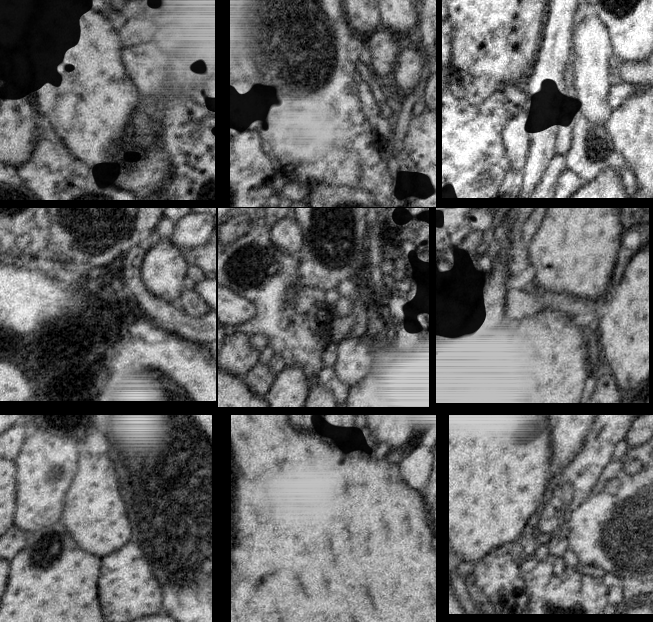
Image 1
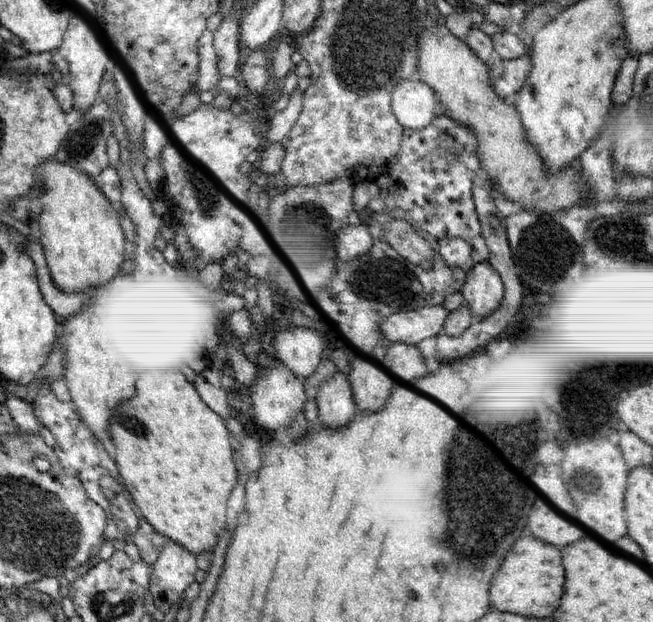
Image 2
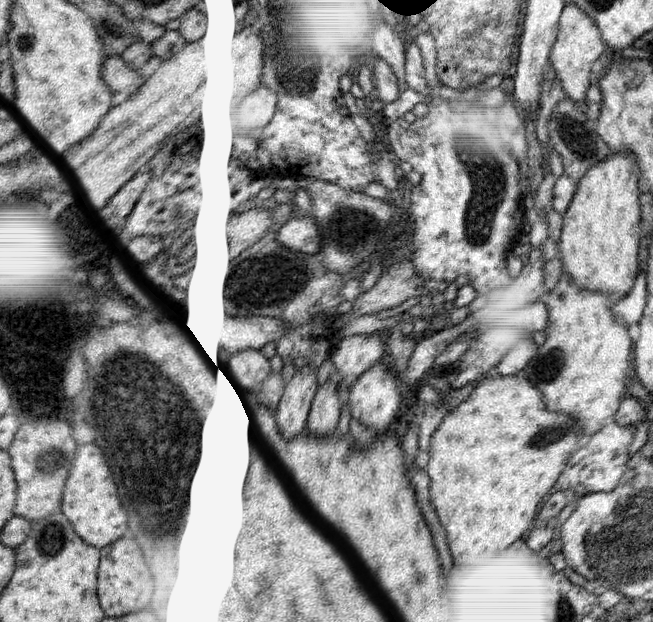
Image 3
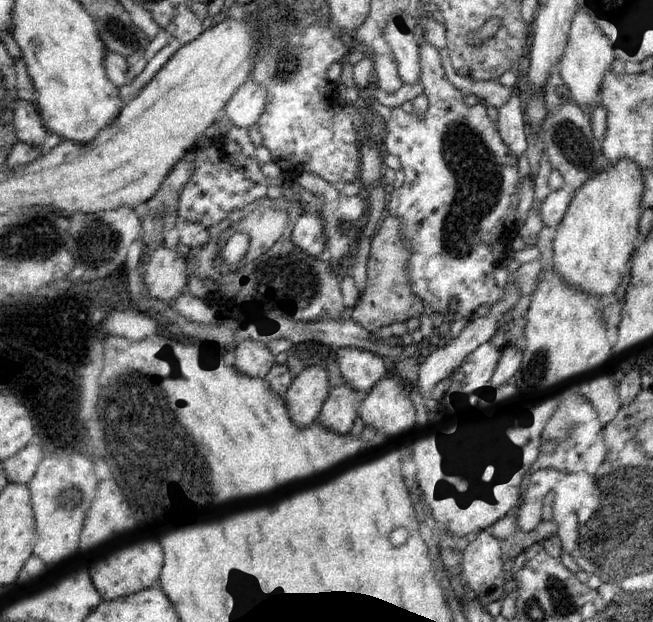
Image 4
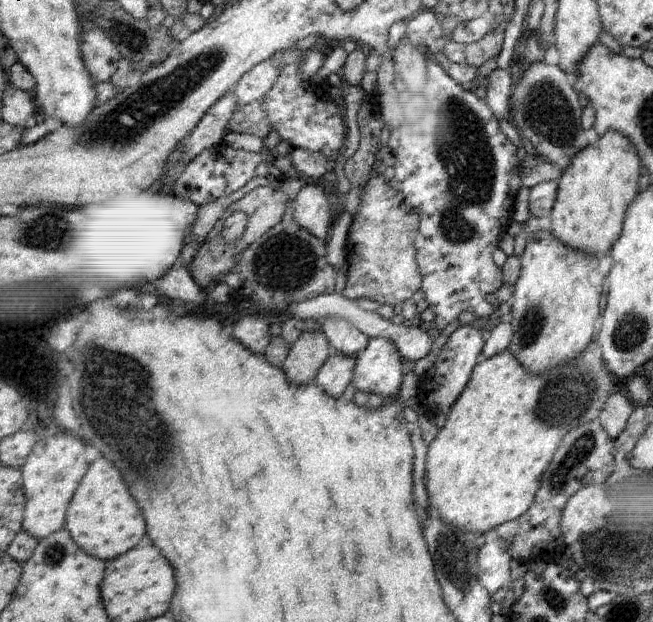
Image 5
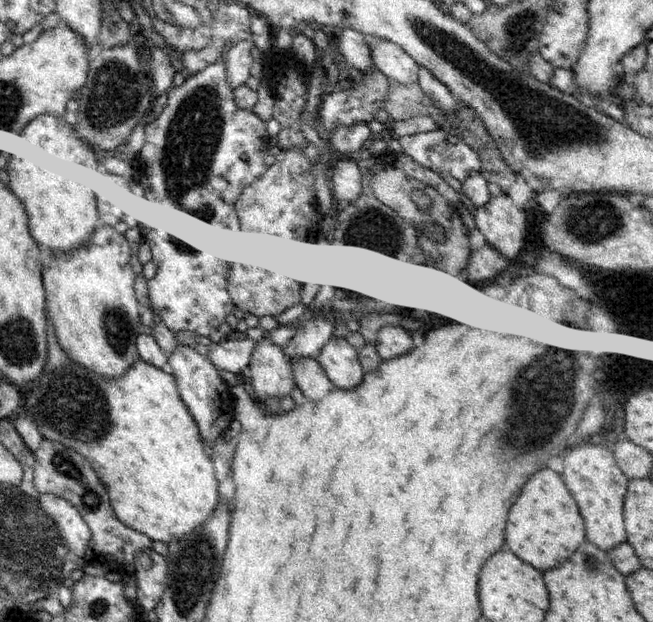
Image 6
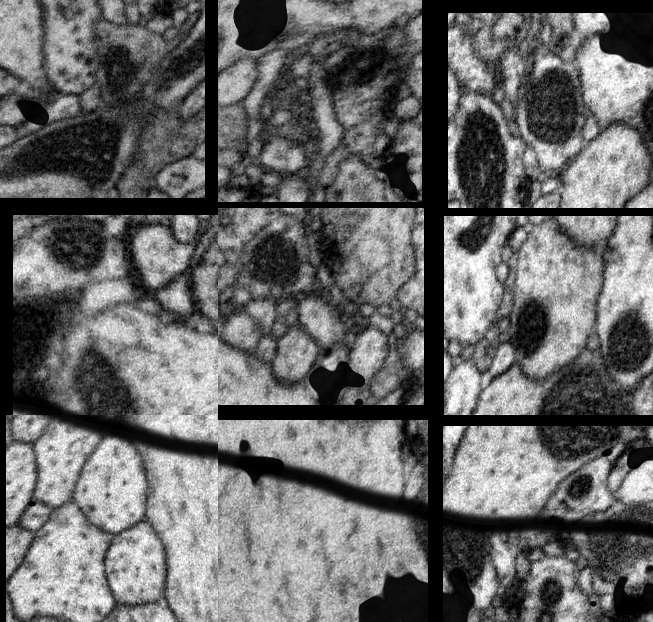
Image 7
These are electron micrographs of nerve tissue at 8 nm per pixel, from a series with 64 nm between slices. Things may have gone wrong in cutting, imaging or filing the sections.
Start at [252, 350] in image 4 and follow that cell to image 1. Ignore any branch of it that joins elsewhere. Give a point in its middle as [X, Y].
[237, 355]

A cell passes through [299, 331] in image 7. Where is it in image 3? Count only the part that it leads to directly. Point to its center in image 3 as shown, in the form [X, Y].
[299, 401]

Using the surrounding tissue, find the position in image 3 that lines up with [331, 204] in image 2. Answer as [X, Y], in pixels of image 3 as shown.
[325, 208]

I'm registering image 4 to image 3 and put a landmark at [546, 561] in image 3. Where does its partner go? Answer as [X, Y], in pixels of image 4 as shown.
[539, 546]

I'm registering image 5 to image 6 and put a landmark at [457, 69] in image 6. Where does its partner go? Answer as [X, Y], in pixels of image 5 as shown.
[199, 83]

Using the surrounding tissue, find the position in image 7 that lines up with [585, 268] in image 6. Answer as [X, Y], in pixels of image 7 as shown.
[77, 298]

